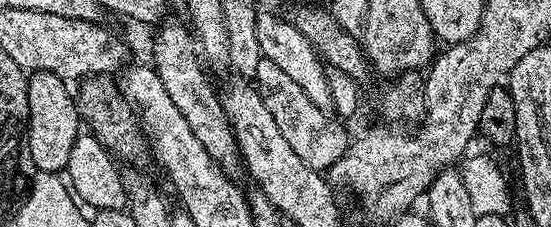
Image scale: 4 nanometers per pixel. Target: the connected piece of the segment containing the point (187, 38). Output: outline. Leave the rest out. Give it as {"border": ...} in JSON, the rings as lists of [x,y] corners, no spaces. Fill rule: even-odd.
{"border":[[[166,23],[158,28],[160,31],[151,43],[151,55],[155,58],[153,66],[159,74],[161,85],[165,85],[165,93],[169,93],[169,98],[173,105],[177,105],[181,117],[185,117],[189,129],[193,129],[197,136],[197,141],[205,145],[205,153],[209,153],[209,157],[225,174],[238,176],[238,171],[241,171],[239,147],[235,143],[235,134],[229,125],[220,92],[215,92],[210,77],[203,72],[204,64],[197,50],[197,40],[186,26],[183,28],[179,23]]]}

